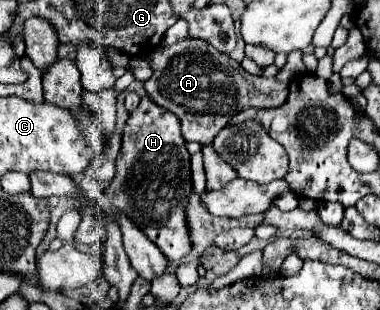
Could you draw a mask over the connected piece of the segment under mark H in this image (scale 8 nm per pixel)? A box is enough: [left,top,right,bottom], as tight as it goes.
[75,95,193,263]

